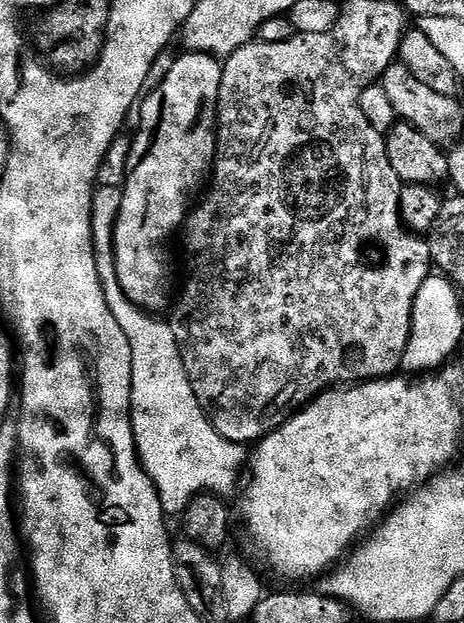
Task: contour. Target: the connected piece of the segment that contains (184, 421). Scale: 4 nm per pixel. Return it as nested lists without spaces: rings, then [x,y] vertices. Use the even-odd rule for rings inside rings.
[[[101,183],[94,188],[92,223],[95,259],[111,315],[115,315],[119,327],[123,327],[123,335],[127,335],[127,343],[131,343],[129,418],[133,424],[137,458],[159,491],[165,514],[180,515],[192,497],[198,497],[201,493],[229,495],[233,488],[236,490],[247,465],[247,449],[223,439],[223,435],[219,435],[209,422],[209,416],[201,408],[189,382],[172,324],[168,320],[156,321],[153,318],[156,316],[139,308],[134,301],[129,301],[119,283],[113,236],[124,194],[120,184]]]

